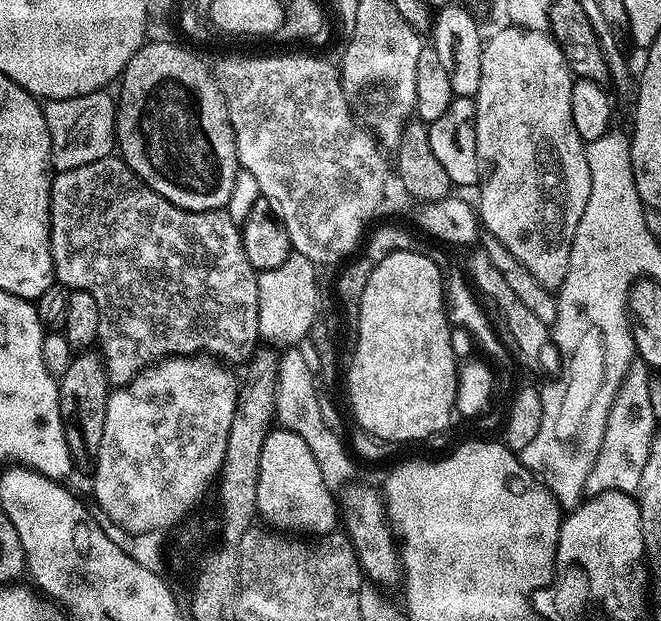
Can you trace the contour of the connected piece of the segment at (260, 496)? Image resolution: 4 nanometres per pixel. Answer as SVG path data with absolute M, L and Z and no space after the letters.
M283 426L273 427L262 442L256 511L265 525L285 534L303 534L311 538L324 536L338 528L337 497L322 478L322 470L318 470L318 462L314 462L310 446Z

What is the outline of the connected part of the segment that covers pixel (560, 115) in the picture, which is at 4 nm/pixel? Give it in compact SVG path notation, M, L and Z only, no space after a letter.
M507 26L501 32L490 35L484 41L482 50L482 86L478 86L476 101L476 145L481 161L492 167L492 173L483 177L479 185L480 204L478 203L478 219L483 231L510 250L510 254L521 263L538 282L549 290L559 289L560 283L566 278L566 270L570 262L570 250L574 242L574 230L578 230L578 222L582 222L582 210L586 210L586 202L590 198L590 166L586 166L584 145L586 141L580 137L578 130L574 130L574 118L570 118L570 90L574 83L571 67L565 52L556 45L548 32L535 32L529 28Z

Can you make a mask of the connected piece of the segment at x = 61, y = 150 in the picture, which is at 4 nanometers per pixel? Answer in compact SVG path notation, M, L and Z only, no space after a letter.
M101 90L68 99L54 99L43 103L44 117L51 138L53 171L65 172L89 165L90 162L113 155L116 140L116 105L113 95Z

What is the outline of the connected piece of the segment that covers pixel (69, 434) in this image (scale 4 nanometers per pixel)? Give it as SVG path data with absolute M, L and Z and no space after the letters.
M80 350L66 366L66 374L58 377L60 413L64 419L66 444L70 446L72 463L77 469L91 469L96 462L98 446L102 446L102 430L106 426L106 402L110 385L104 357L96 350Z

